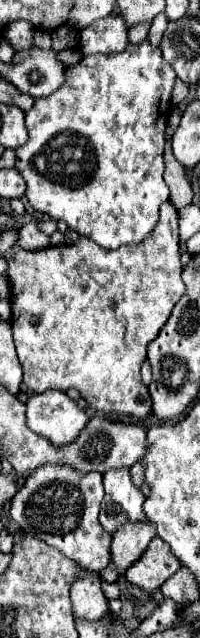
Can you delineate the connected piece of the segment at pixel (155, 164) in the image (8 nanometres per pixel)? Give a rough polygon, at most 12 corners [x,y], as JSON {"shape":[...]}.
{"shape":[[82,57],[26,113],[28,203],[104,249],[168,201],[174,69]]}

